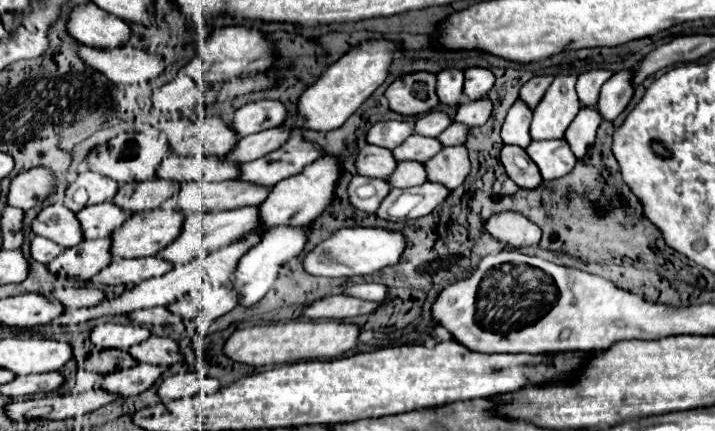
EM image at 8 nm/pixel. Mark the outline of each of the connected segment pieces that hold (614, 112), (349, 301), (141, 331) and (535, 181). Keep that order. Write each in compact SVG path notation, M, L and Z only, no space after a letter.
M624 69L624 71L614 73L602 85L598 111L604 119L608 119L608 121L616 119L624 111L624 107L630 103L632 93L634 93L632 79L634 79L634 69Z
M336 295L336 297L324 297L316 301L312 307L304 309L304 317L308 319L346 319L346 317L372 313L378 307L380 303L374 303L374 301L362 301L358 297Z
M102 323L92 329L92 343L98 349L122 349L128 351L132 345L146 341L150 337L150 329L142 325L120 325L120 323Z
M504 145L502 165L504 165L508 177L524 189L532 189L532 187L538 187L542 183L540 171L536 169L536 163L518 145Z

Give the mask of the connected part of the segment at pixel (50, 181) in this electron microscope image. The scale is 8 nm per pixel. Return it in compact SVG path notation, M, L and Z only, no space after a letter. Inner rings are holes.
M44 165L34 167L12 179L8 205L24 211L40 207L54 193L54 189L56 189L54 171Z

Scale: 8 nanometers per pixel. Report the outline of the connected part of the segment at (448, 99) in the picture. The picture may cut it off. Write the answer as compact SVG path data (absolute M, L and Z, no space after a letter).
M442 69L438 73L438 97L446 105L456 105L464 99L462 95L464 73L460 69Z

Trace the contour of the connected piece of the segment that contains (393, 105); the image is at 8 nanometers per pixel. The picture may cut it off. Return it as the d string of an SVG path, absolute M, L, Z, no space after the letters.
M428 71L406 73L388 85L384 95L392 111L406 117L424 115L438 105L436 75Z

